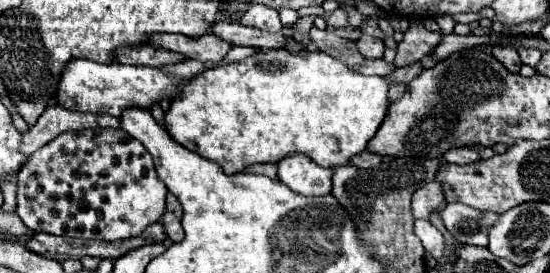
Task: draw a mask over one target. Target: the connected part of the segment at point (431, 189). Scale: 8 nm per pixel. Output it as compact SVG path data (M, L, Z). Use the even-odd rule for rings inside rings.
M431 181L413 193L411 213L415 219L429 219L429 215L435 209L439 209L443 203L445 203L445 197L443 197L441 185L437 181Z

